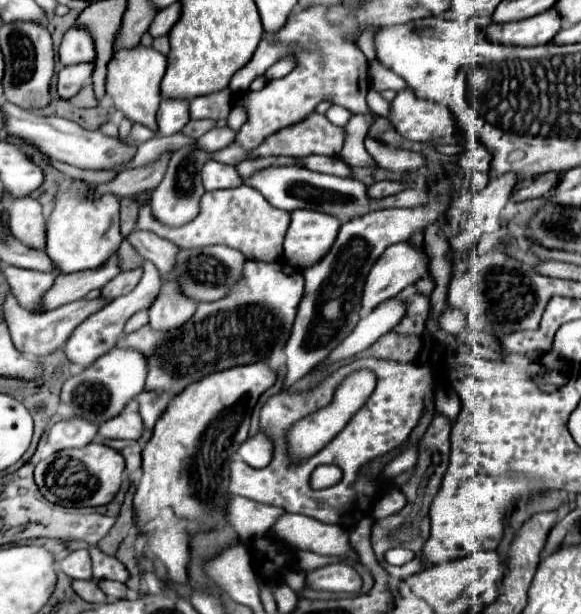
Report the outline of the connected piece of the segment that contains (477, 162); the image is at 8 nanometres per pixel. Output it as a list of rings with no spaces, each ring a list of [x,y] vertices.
[[[478,145],[474,151],[468,151],[460,157],[460,167],[480,171],[480,173],[488,173],[490,161],[492,161],[492,155],[484,149],[484,145]]]

